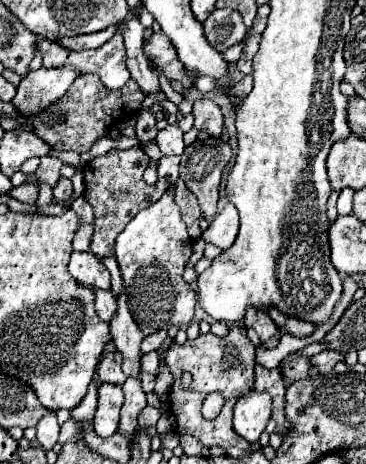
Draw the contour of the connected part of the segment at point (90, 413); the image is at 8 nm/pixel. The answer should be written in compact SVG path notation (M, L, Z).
M92 381L82 403L76 409L72 409L72 417L78 425L78 429L80 429L80 425L84 425L84 421L94 419L94 411L96 411L96 403L98 403L98 391L96 389L98 389L98 381Z

